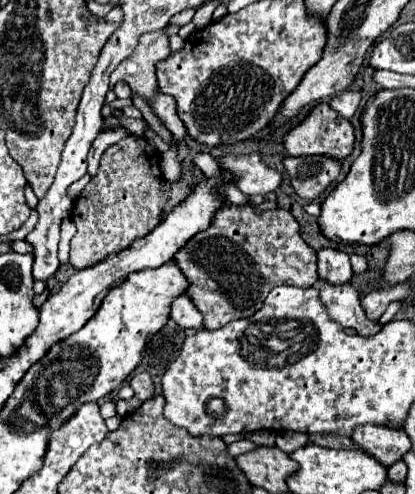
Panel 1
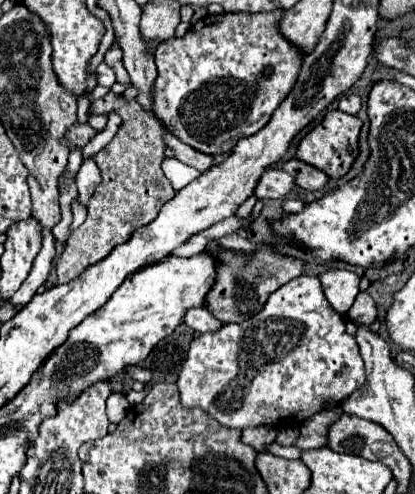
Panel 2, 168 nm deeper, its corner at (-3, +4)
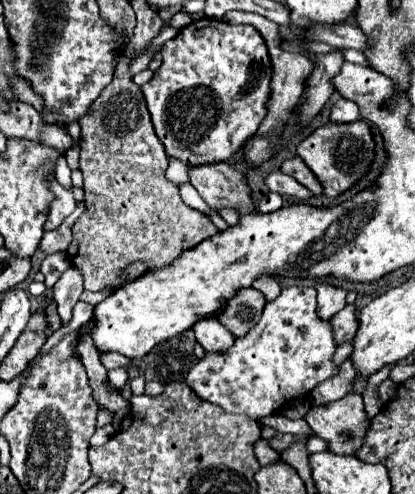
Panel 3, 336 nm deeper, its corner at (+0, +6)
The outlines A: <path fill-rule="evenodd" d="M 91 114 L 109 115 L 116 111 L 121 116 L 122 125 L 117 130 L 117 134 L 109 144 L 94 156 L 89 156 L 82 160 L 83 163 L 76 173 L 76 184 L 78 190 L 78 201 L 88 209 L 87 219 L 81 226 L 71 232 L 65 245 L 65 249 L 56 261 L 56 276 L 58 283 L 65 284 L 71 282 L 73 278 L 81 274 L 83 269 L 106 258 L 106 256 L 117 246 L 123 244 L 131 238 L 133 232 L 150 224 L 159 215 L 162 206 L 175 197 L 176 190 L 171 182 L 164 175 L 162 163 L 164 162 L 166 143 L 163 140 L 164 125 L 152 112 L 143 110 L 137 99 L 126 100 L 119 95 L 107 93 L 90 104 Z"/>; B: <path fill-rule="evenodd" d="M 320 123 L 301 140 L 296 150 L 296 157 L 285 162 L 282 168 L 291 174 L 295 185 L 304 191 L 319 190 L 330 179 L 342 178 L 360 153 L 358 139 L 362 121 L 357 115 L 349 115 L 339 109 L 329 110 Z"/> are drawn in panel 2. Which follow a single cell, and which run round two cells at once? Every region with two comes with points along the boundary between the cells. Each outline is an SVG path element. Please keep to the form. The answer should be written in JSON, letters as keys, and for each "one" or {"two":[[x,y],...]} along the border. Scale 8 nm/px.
{"A":{"two":[[94,156],[94,162],[100,170],[101,180],[94,187],[86,207]]},"B":{"two":[[295,157],[321,169],[330,178]]}}

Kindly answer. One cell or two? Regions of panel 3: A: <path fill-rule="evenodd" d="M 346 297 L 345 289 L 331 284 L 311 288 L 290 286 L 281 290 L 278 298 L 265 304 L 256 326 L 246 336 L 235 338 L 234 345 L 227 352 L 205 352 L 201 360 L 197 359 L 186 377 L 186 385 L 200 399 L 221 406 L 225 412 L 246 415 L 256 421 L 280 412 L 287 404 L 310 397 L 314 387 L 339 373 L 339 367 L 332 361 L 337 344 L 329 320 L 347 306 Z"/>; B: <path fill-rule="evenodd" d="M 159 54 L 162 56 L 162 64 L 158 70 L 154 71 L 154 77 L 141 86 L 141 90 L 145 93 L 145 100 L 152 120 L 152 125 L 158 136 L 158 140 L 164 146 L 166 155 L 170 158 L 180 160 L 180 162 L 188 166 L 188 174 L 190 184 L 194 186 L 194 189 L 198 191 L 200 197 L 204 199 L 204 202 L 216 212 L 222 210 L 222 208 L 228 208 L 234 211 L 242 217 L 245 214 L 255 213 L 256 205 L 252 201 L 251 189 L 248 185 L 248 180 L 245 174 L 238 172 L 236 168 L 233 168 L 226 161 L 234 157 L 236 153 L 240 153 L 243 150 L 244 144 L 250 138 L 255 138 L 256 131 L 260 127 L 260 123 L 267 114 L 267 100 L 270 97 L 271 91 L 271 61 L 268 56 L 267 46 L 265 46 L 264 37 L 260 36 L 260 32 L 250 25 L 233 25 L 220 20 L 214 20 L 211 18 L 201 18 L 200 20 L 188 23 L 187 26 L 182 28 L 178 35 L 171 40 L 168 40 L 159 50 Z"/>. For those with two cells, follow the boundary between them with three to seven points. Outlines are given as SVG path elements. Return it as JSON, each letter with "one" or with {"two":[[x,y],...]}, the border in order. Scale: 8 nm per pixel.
{"A":{"two":[[315,287],[315,312],[321,319],[328,321]]},"B":{"two":[[225,162],[217,161],[188,167]]}}

